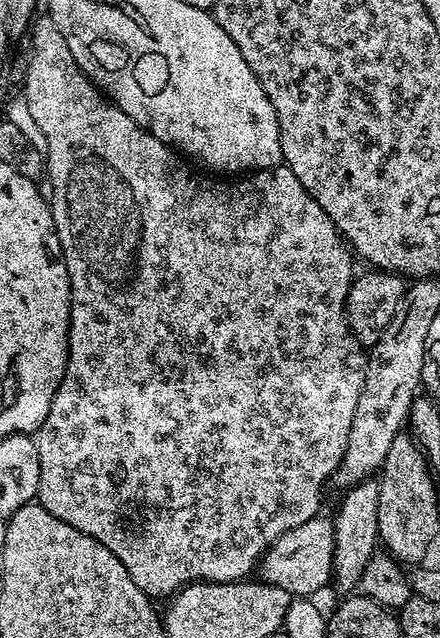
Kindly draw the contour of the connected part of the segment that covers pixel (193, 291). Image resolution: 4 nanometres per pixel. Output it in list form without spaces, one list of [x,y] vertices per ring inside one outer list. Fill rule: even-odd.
[[[48,17],[33,20],[34,28],[30,31],[30,43],[34,46],[34,52],[30,55],[30,64],[26,67],[26,92],[24,98],[32,117],[36,120],[36,126],[46,142],[44,148],[44,171],[48,181],[52,185],[52,197],[48,200],[50,212],[54,218],[54,232],[58,234],[58,240],[62,246],[62,259],[66,262],[68,277],[70,278],[70,336],[68,337],[68,361],[64,369],[64,377],[56,389],[56,397],[52,397],[52,409],[48,409],[48,417],[44,417],[44,425],[40,425],[33,436],[34,444],[40,457],[40,485],[36,496],[37,502],[42,504],[52,517],[60,517],[60,521],[68,521],[72,529],[80,529],[80,533],[88,533],[104,549],[112,549],[128,569],[128,577],[136,581],[136,585],[145,595],[157,597],[157,595],[173,596],[175,593],[187,587],[189,583],[236,583],[247,578],[250,570],[259,566],[260,560],[266,554],[268,548],[276,542],[284,533],[296,529],[296,525],[304,525],[304,521],[315,518],[322,507],[322,486],[326,479],[330,479],[342,466],[342,458],[348,445],[348,433],[352,425],[352,417],[356,417],[356,405],[360,401],[360,393],[366,384],[367,352],[361,341],[350,331],[346,323],[346,298],[350,284],[356,278],[354,271],[355,260],[348,250],[347,244],[334,227],[334,223],[320,209],[320,205],[296,181],[296,173],[285,165],[269,167],[267,171],[252,171],[241,177],[230,177],[223,181],[218,177],[207,177],[205,174],[197,175],[195,168],[189,162],[183,161],[165,143],[161,143],[152,133],[148,133],[128,113],[124,113],[115,103],[111,103],[94,82],[88,78],[76,65],[72,57],[72,49],[68,49],[68,41],[64,41],[64,33],[56,29],[56,21]]]

